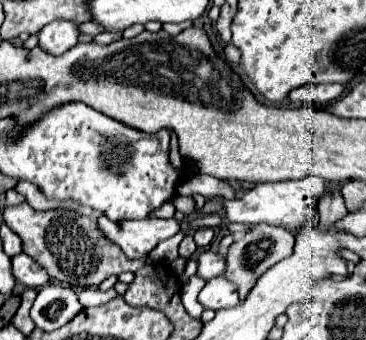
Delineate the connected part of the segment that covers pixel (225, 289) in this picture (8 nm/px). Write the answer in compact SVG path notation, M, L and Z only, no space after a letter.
M217 276L211 278L205 288L199 294L199 302L205 308L211 310L221 310L221 308L231 308L235 304L239 304L239 294L237 294L237 286L227 280L225 276Z

